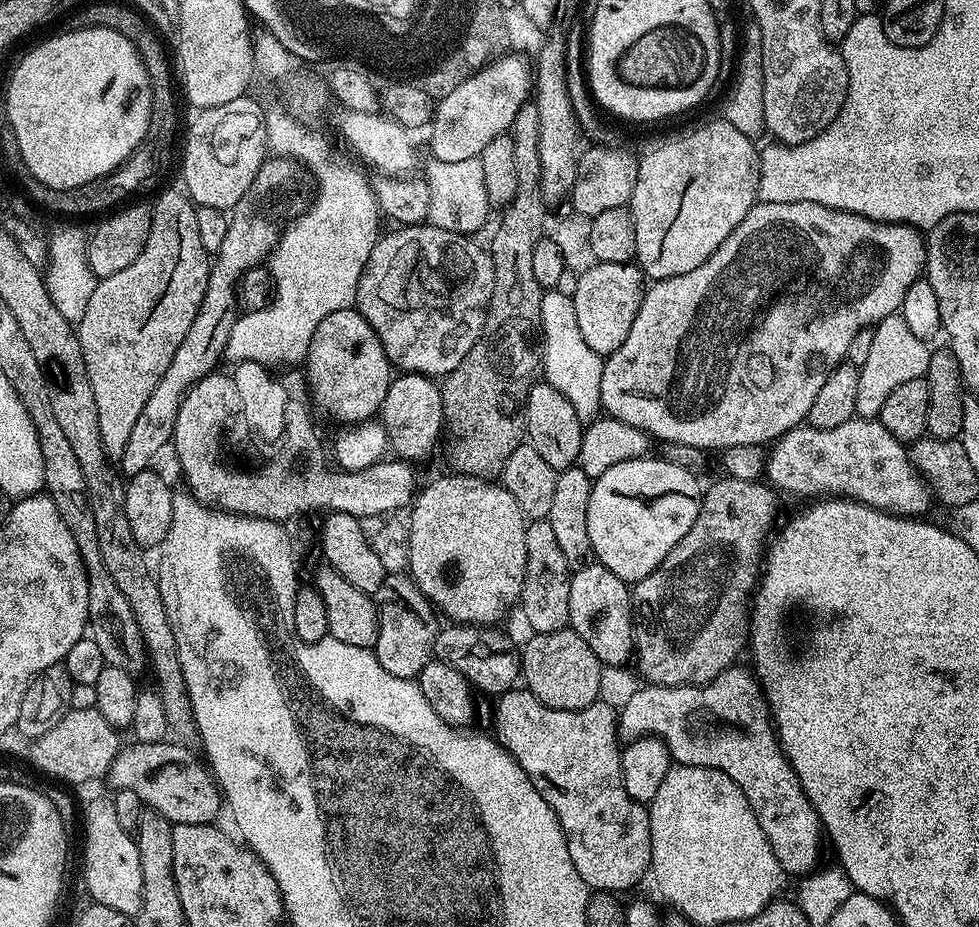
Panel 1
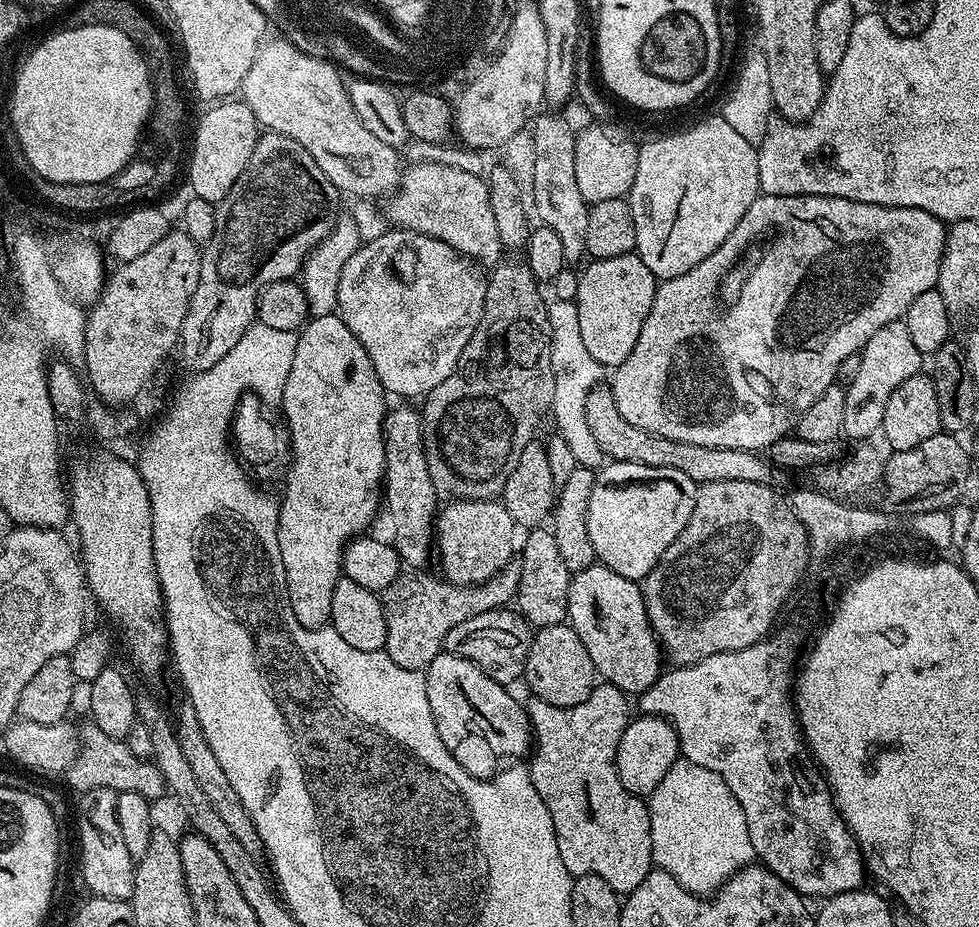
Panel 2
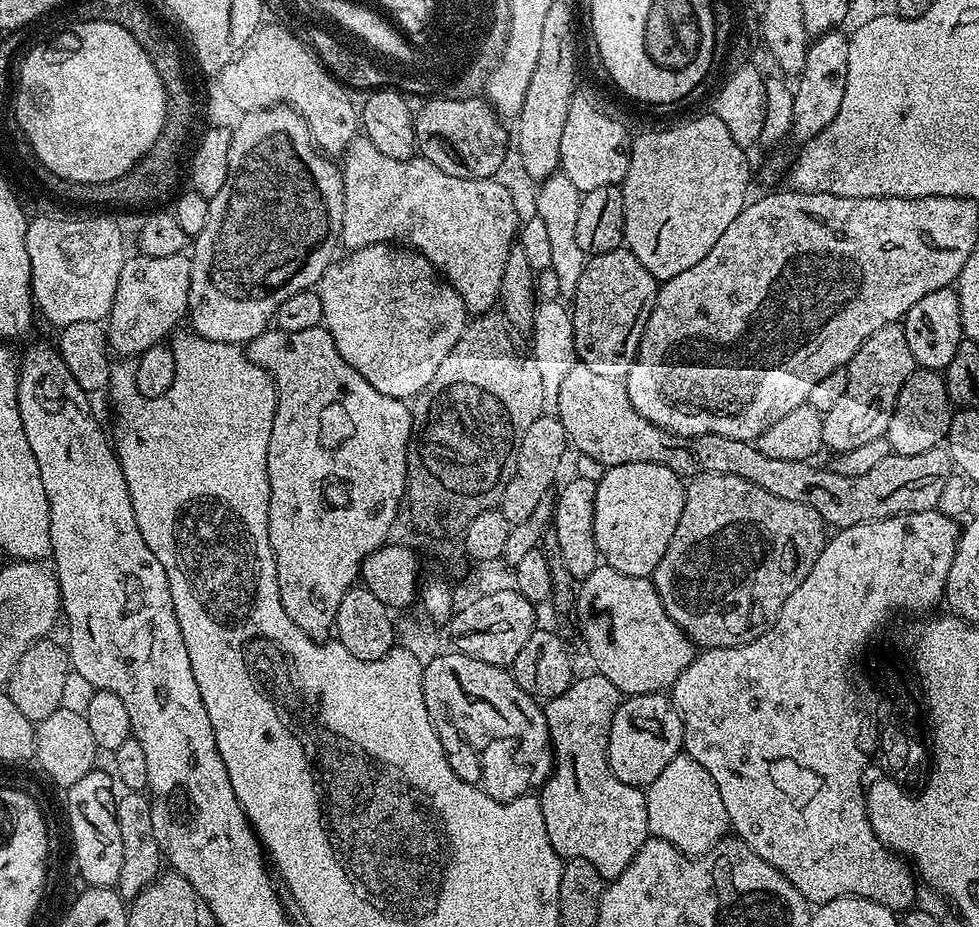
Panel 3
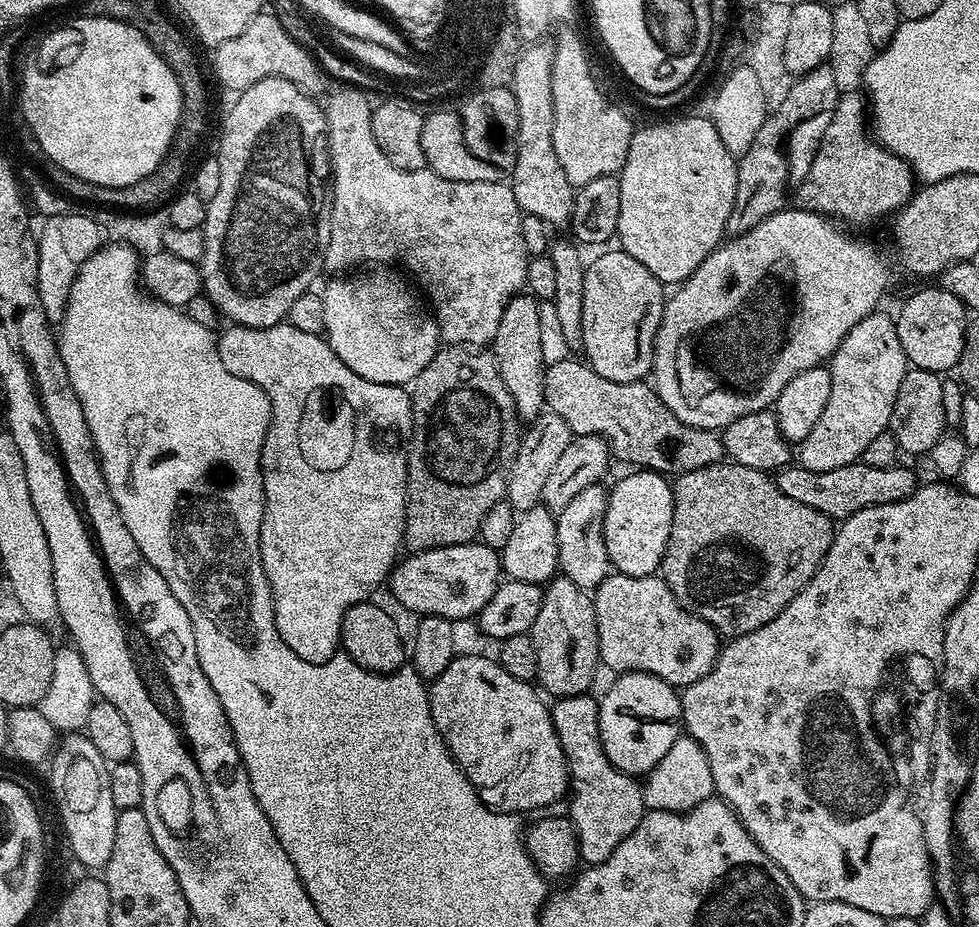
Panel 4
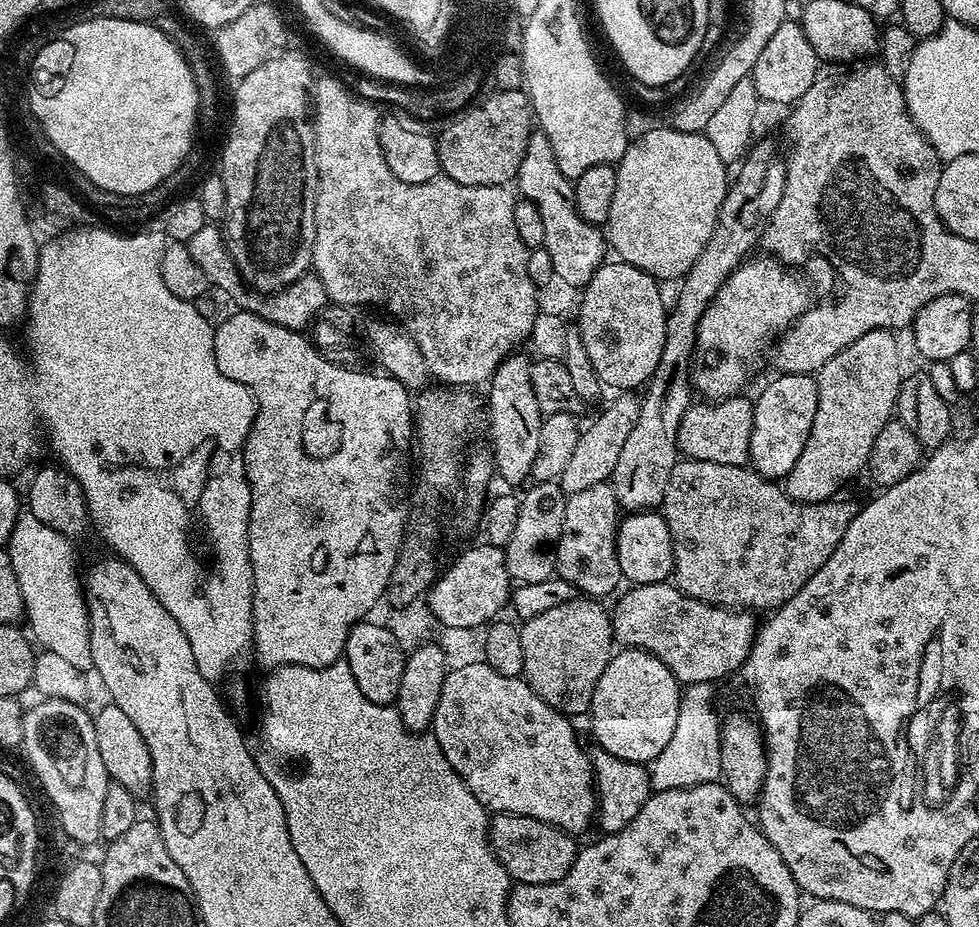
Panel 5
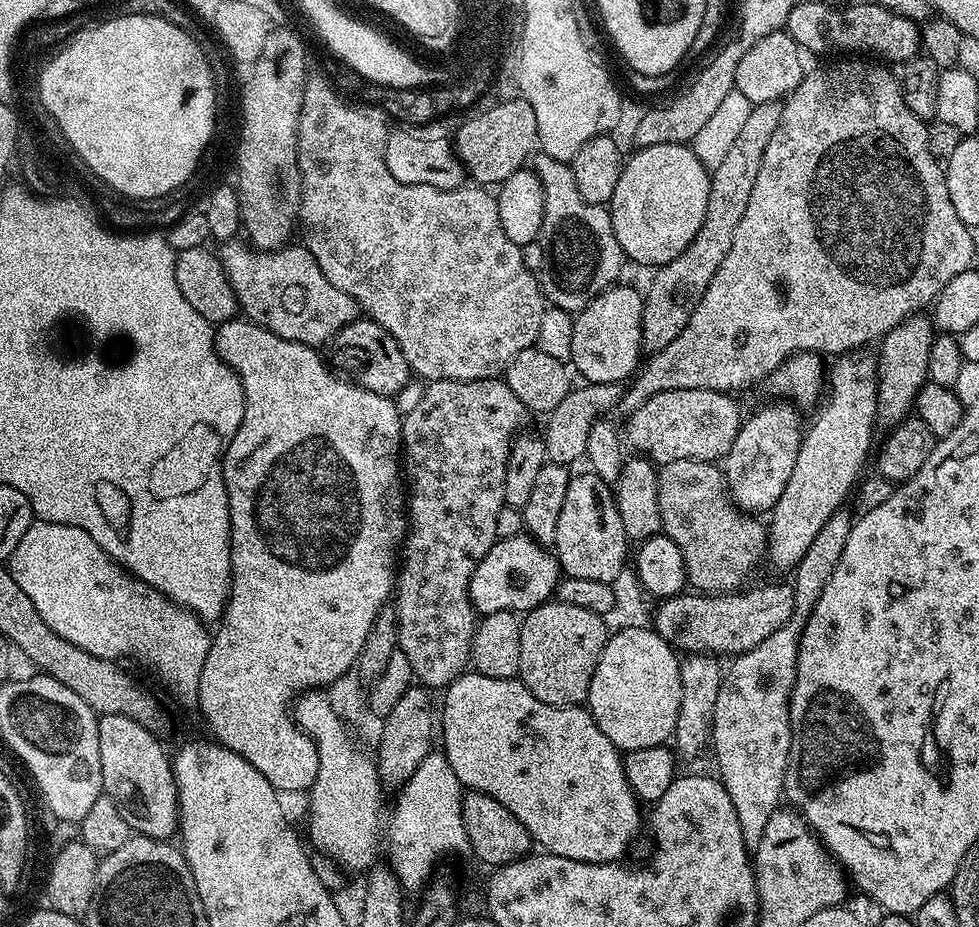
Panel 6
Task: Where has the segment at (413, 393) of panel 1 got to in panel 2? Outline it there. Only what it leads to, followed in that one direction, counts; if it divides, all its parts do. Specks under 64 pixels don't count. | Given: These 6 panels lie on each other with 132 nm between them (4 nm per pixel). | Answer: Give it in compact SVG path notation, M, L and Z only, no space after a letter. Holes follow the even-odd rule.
M412 408L392 409L384 418L384 492L390 496L398 542L394 545L401 561L411 569L422 570L434 550L435 518L438 497L432 481L424 450L423 419Z

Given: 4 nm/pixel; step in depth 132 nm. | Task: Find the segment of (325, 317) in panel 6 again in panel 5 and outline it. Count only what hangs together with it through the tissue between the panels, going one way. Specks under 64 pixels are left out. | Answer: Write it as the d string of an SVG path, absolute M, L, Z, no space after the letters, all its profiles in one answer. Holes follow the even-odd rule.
M209 222L197 230L194 238L186 241L190 250L190 258L194 258L195 264L200 267L202 274L206 274L209 285L220 292L225 292L236 303L237 309L252 312L255 316L266 318L278 326L286 326L297 330L304 330L315 321L316 317L323 313L326 307L326 297L322 282L315 274L299 276L290 286L280 288L276 292L261 294L248 287L240 279L240 272L234 266L234 258L224 245L224 233L215 223Z

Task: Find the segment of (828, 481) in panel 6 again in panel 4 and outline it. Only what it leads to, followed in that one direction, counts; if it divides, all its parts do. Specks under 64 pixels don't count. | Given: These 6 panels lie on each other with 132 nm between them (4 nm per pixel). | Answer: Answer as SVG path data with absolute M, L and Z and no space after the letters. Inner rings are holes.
M884 310L871 312L862 318L862 322L858 322L858 326L846 334L827 365L830 398L814 430L799 441L799 467L825 472L857 463L863 457L866 446L870 446L878 434L889 431L894 398L898 398L898 386L902 386L902 378L909 367L902 342L898 342L895 319L887 316Z

